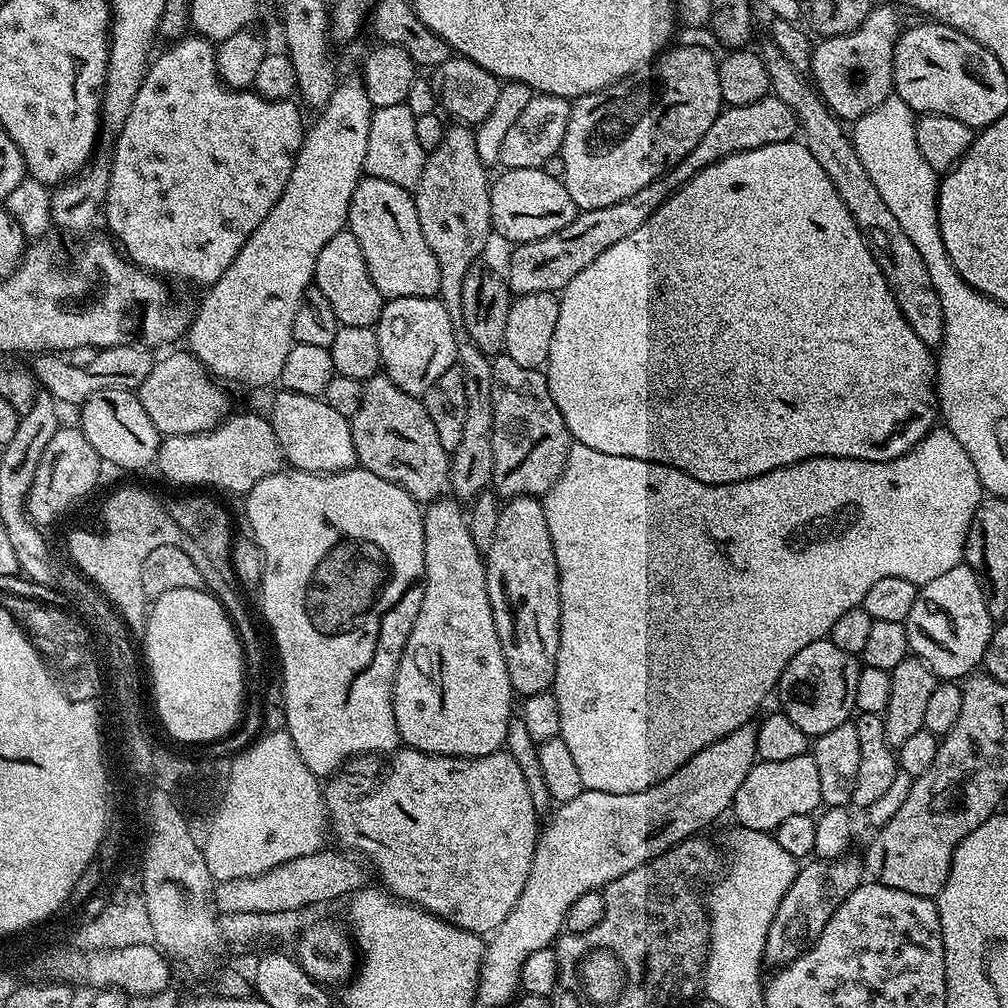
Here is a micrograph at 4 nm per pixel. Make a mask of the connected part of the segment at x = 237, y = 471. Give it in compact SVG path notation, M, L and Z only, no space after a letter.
M240 412L229 415L208 432L164 436L154 464L172 484L205 484L224 492L246 494L262 478L281 471L282 457L271 419Z

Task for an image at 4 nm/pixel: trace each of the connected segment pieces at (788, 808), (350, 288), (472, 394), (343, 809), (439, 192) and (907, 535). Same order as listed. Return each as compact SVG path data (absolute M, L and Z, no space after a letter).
M811 754L786 758L786 762L760 760L753 764L750 774L746 774L742 786L738 786L738 794L734 794L730 812L731 815L736 815L735 823L739 827L772 834L775 833L778 822L783 822L793 814L815 813L822 804L821 794L818 766Z
M350 231L339 232L322 246L322 254L318 254L314 287L326 294L326 302L330 302L330 310L334 310L334 318L340 326L362 326L370 328L380 320L386 303L384 296L378 294L378 286L370 278L366 270L366 258L362 258L362 246L358 246L358 238Z
M460 330L456 334L456 359L464 370L466 382L466 423L462 426L462 439L450 454L448 482L450 492L457 501L475 500L479 492L485 491L492 483L494 450L492 449L492 423L494 406L492 405L492 361L490 356L476 348L470 334Z
M407 746L397 747L396 751L385 759L388 761L378 765L377 768L372 765L372 760L371 755L365 754L347 761L346 766L327 777L326 783L323 785L326 820L330 825L331 835L333 832L337 842L340 843L337 845L341 849L359 854L365 861L368 859L376 867L377 874L380 875L381 882L379 881L379 883L397 900L405 900L407 904L414 904L424 912L434 914L447 924L452 924L455 928L470 930L477 934L495 932L498 925L506 922L506 914L510 914L510 910L514 910L514 906L526 886L526 878L530 874L538 835L538 820L536 824L538 813L534 802L530 802L530 789L526 787L526 778L522 774L518 762L514 762L514 758L510 758L510 754L506 750L485 756L435 756Z
M456 122L445 127L442 142L438 142L438 146L425 155L424 169L414 189L422 238L426 238L426 246L430 246L434 258L438 258L438 298L446 306L446 314L450 314L450 322L458 330L464 326L463 279L470 266L484 256L484 247L492 232L492 190L488 172L482 158L478 158L475 131Z
M943 426L933 427L932 431L926 433L920 442L906 454L886 462L866 462L858 458L819 456L790 466L782 466L778 470L770 470L766 474L758 474L754 478L739 480L733 484L698 482L698 478L690 478L690 474L677 468L671 468L668 464L655 464L649 460L639 460L638 458L622 458L618 454L602 454L602 450L594 450L585 444L573 443L568 450L566 466L562 470L558 482L554 482L551 490L543 496L542 503L546 526L550 530L550 542L554 546L554 558L560 579L560 641L556 655L556 673L550 691L558 702L559 739L566 742L570 755L578 765L578 775L582 778L584 787L590 790L606 790L610 794L634 794L638 790L646 790L650 786L662 782L670 774L674 774L674 770L678 770L690 757L698 754L698 750L718 742L718 738L726 738L726 734L730 734L730 730L738 730L738 726L749 723L753 719L752 715L759 710L760 703L771 692L773 695L774 689L779 685L782 670L786 670L790 658L794 658L794 654L798 654L798 650L810 646L810 642L825 639L831 633L834 622L838 622L838 618L842 618L842 614L846 614L846 610L861 607L866 598L866 590L870 590L870 586L874 586L874 582L878 582L881 578L906 578L906 582L914 582L919 586L938 578L941 574L948 573L949 570L954 570L954 566L963 564L964 547L970 530L970 522L984 495L984 487L980 484L978 470L974 470L974 462L970 462L970 454L966 454L966 450L962 450L962 442L958 442L958 438L954 438L954 434L950 434L950 430Z

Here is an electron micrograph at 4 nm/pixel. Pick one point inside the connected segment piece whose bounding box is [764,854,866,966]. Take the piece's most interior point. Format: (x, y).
(818, 889)

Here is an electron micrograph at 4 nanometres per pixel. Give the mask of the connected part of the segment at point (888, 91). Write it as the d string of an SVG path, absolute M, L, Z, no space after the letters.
M884 4L881 8L880 5L873 7L858 30L846 33L845 36L823 37L813 47L810 61L811 83L820 93L824 105L841 121L855 122L870 110L882 106L882 102L893 95L892 63L896 39L901 31L899 14L890 5Z

